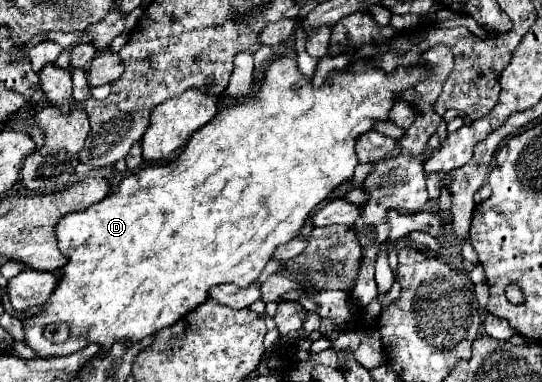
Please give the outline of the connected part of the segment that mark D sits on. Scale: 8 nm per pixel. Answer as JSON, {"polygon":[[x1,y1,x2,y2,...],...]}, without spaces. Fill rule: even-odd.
{"polygon":[[286,51,280,59,274,59,270,63,266,75,264,75,260,91,254,97,250,97,246,103,224,109,206,127,198,129,176,161,166,163,166,165,150,165,150,167,140,169,138,173,132,173,132,175,124,177,122,183,118,185,118,191,110,193,108,197,90,205,84,211,74,211,74,213,64,215,56,223,54,233,58,235,58,247,64,253,64,257,68,259,68,263,60,269,58,283,56,283,52,295,48,297,48,301,42,305,42,309,36,315,30,315,30,317,20,315,22,325,24,325,24,345,30,347,38,357,46,359,46,357,70,355,70,353,76,353,76,351,84,349,88,343,96,343,100,347,96,357,104,357,104,355,108,355,108,351,112,349,112,345,116,341,126,341,126,349,128,349,128,347,140,343,142,339,146,339,148,335,154,335,162,327,174,325,178,319,182,319,186,313,190,313,202,301,206,301,210,289,218,283,232,283,232,285,238,285,238,287,246,287,246,285,254,283,258,279,258,275,262,273,262,269,266,267,266,263,272,259,276,247,294,239,296,235,300,235,304,223,308,221,310,211,320,201,324,201,334,191,334,187,338,187,342,181,346,181,354,175,354,167,358,165,358,159,356,159,356,153,354,153,356,137,370,131,376,121,386,121,396,93,416,85,426,75,428,73,426,73,424,67,398,67,392,73,384,73,382,69,376,69,374,65,370,65,366,61,360,61,360,63,356,63,356,65,344,69,344,71,332,71,326,77,326,81,320,89,312,89,310,79,302,77,302,73,296,67,294,51],[62,323,68,325,68,339,62,341,62,343,54,343,48,337,46,327,62,325]]}

